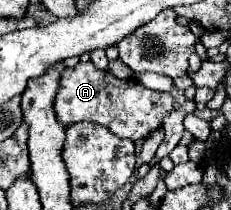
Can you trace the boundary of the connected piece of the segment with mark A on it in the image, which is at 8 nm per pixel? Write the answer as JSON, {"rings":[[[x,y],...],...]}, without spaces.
{"rings":[[[90,61],[78,63],[72,69],[64,69],[60,77],[60,89],[54,99],[54,113],[62,127],[92,121],[110,129],[120,139],[140,141],[152,131],[160,129],[162,119],[174,109],[170,93],[158,93],[142,87],[136,79],[118,79],[108,71],[96,69]]]}

